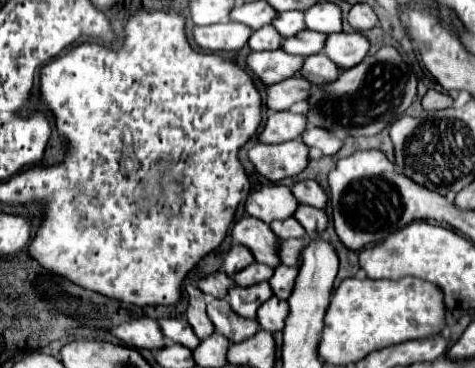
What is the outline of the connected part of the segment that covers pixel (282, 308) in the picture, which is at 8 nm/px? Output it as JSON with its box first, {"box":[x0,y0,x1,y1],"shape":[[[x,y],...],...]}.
{"box":[258,297,288,333],"shape":[[[276,297],[268,299],[260,309],[258,309],[258,323],[264,331],[276,333],[284,329],[284,319],[288,317],[288,303],[280,301]]]}

